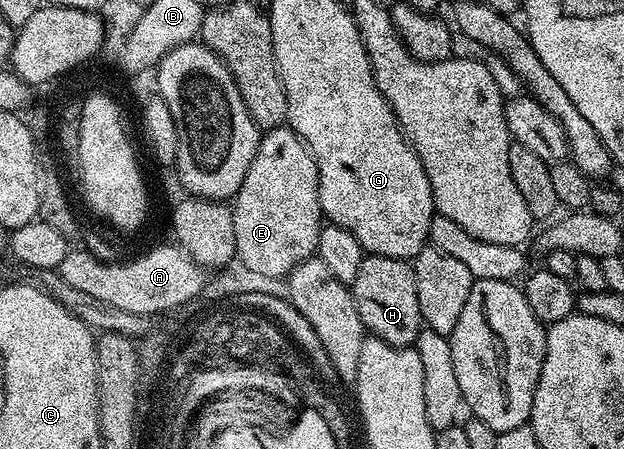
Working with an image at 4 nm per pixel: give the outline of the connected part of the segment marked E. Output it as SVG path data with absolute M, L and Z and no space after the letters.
M267 131L260 136L259 150L253 155L253 163L233 198L233 235L236 258L258 274L286 278L301 261L315 253L317 224L324 220L323 209L317 203L317 174L315 161L299 137L290 131Z

